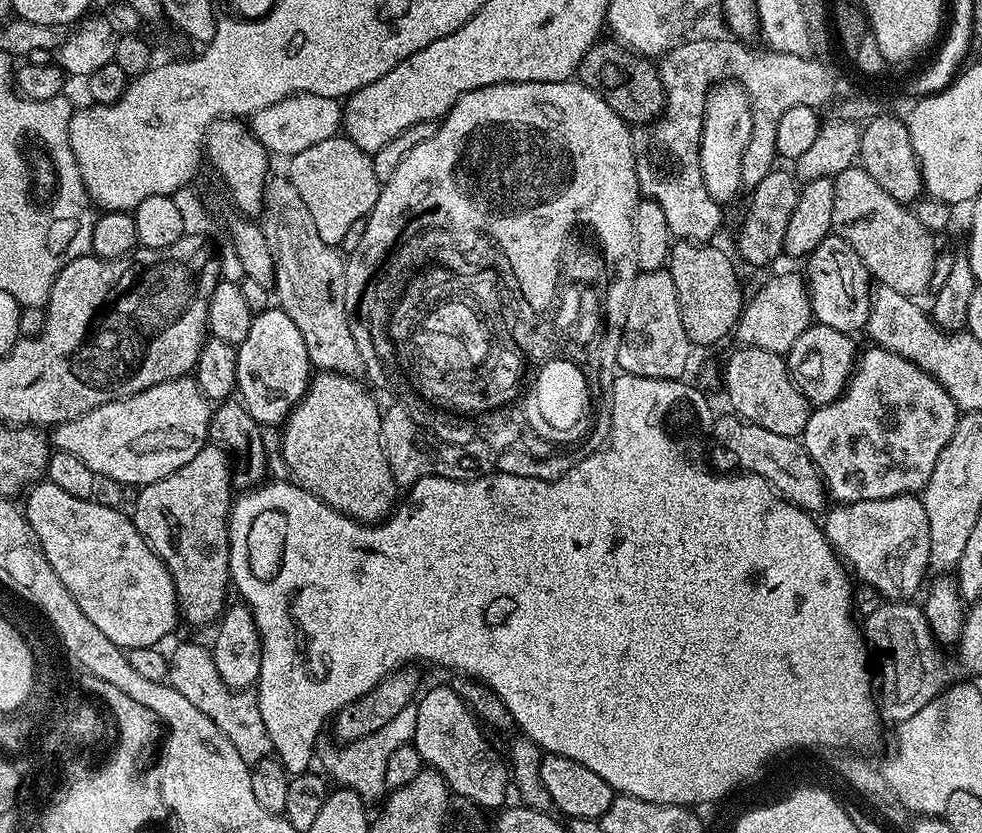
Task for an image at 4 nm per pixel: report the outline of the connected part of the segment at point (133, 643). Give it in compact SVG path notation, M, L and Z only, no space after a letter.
M44 478L27 489L22 500L22 511L46 554L46 562L50 562L54 574L62 578L62 586L70 590L74 602L82 606L82 614L86 614L86 618L90 618L90 622L94 622L94 626L98 626L110 642L117 644L121 650L159 645L159 640L166 639L175 630L178 621L176 587L172 576L158 554L154 554L142 538L131 515L98 501L96 498L74 498L74 494L66 494L66 490Z

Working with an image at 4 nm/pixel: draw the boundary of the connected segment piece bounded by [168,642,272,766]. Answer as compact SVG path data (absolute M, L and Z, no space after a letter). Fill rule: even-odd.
M182 642L171 652L168 682L222 730L250 766L271 753L272 743L262 722L261 711L258 706L248 708L248 690L228 689L224 692L227 686L221 676L208 676L208 660L192 660L192 642Z

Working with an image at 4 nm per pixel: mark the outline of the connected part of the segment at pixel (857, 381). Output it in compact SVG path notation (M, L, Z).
M868 346L865 352L863 349L859 353L852 370L852 377L848 379L848 386L840 395L840 399L829 404L819 405L809 415L806 426L804 427L802 443L805 450L810 454L814 466L819 470L820 475L824 477L825 489L833 501L841 504L853 504L854 502L862 502L863 500L894 498L895 496L916 494L923 489L924 483L930 478L930 474L934 470L934 462L938 462L938 454L942 454L946 442L950 442L950 434L954 434L954 426L956 425L957 419L958 409L955 402L951 400L951 396L947 393L947 390L930 373L927 373L924 369L920 369L914 362L910 362L896 353L891 353L890 350L877 346Z

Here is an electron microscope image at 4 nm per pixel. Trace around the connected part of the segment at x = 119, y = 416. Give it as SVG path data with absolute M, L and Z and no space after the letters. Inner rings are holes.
M191 375L179 376L126 399L111 400L76 419L59 424L51 431L50 440L57 451L72 453L80 458L97 477L141 488L174 474L174 470L186 466L186 462L190 462L190 458L194 458L194 454L206 446L212 414L210 401L204 397L195 379Z

